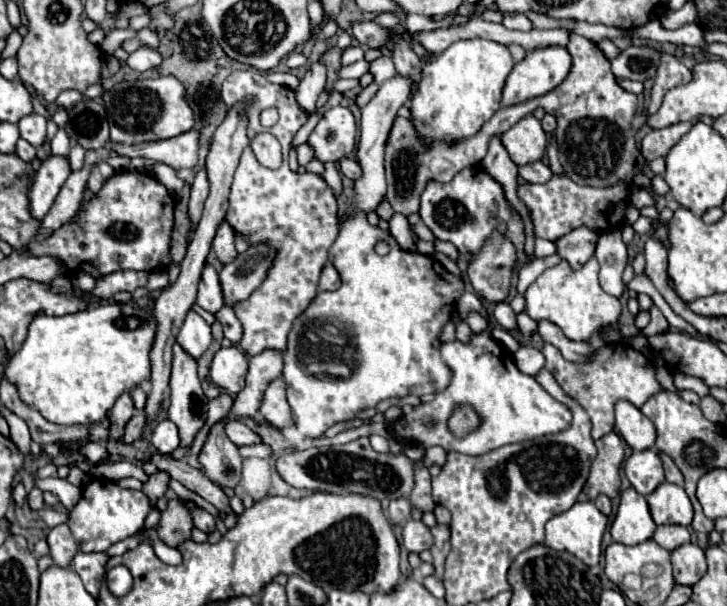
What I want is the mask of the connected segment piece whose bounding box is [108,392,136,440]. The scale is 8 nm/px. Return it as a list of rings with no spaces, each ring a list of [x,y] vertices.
[[[124,392],[112,406],[110,410],[110,438],[114,440],[120,440],[122,438],[122,432],[124,432],[124,426],[126,422],[132,418],[132,414],[136,412],[134,408],[134,402],[132,402],[132,396],[128,392]]]

